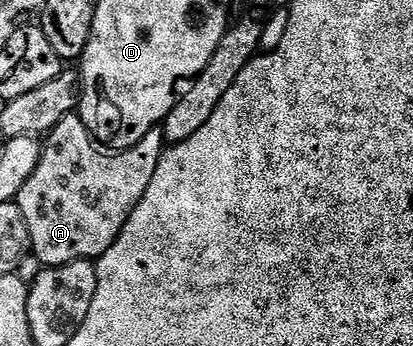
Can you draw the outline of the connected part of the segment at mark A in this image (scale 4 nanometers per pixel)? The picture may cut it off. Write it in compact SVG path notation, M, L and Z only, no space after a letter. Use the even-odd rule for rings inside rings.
M77 113L66 115L52 131L48 131L41 143L37 169L33 169L29 181L21 185L17 200L21 217L25 217L29 229L32 252L42 266L60 267L78 259L98 261L117 241L133 209L137 209L141 197L145 197L145 189L149 189L149 181L153 181L153 173L157 173L164 150L162 126L145 133L145 137L128 151L104 149L91 138L89 129Z

